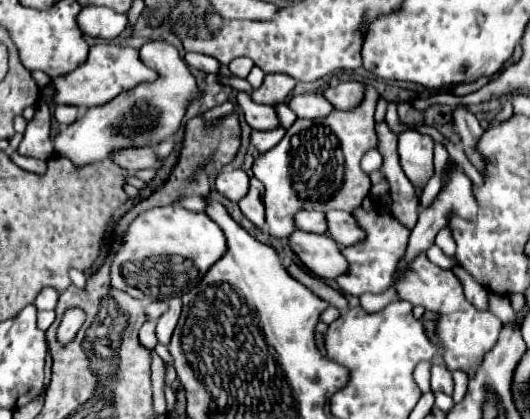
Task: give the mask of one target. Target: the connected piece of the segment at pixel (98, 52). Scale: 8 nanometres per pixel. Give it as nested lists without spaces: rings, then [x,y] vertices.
[[[98,43],[90,49],[90,55],[84,65],[80,65],[72,73],[68,73],[66,77],[56,77],[52,81],[54,89],[56,89],[54,105],[58,105],[58,103],[84,105],[88,109],[98,107],[98,105],[106,105],[108,101],[112,101],[120,93],[134,89],[134,85],[140,85],[146,81],[156,81],[156,79],[158,79],[158,73],[148,69],[146,65],[142,65],[136,49],[118,47],[114,43]]]

